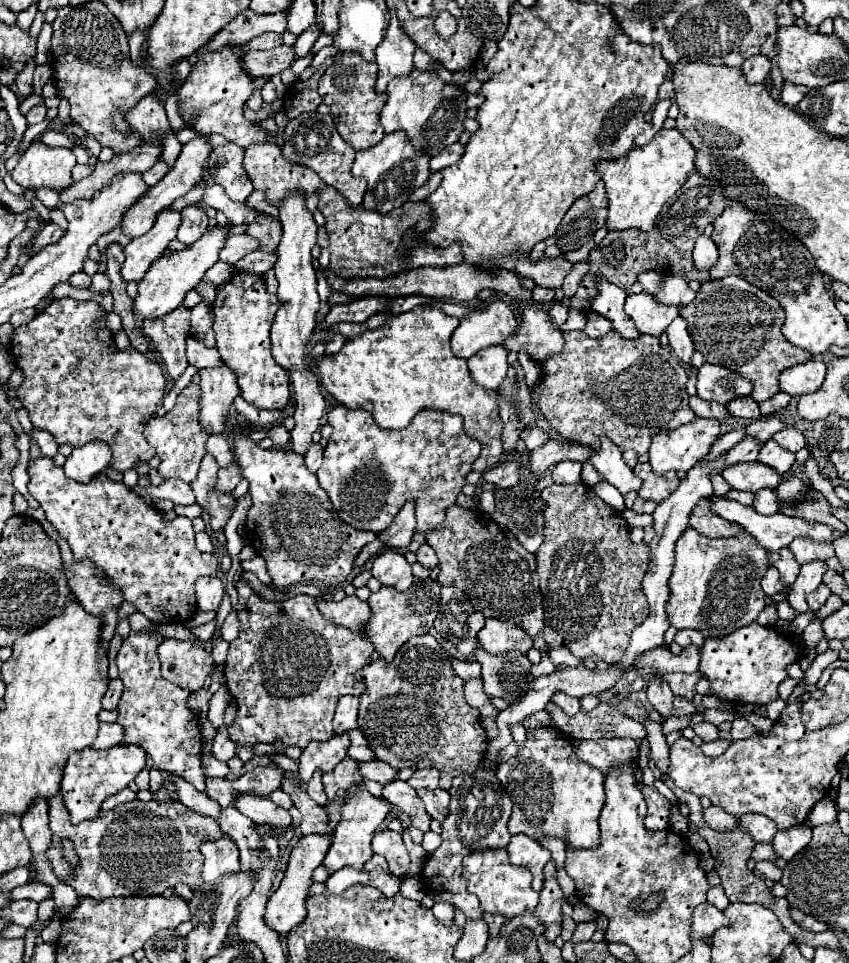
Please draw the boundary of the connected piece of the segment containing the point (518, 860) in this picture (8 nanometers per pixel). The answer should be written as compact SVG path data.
M512 835L506 851L512 865L520 865L532 873L532 889L540 891L544 881L542 869L550 861L550 851L526 835Z

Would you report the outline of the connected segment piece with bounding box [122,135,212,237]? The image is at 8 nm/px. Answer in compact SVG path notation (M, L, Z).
M198 135L192 141L188 141L182 149L182 153L176 159L176 165L162 177L162 181L158 181L156 185L148 187L148 193L144 193L144 197L140 197L140 201L136 205L132 205L132 209L128 209L128 213L124 213L124 221L122 221L122 231L130 237L140 237L142 233L146 233L154 221L156 215L166 209L170 203L174 203L178 197L184 197L190 189L198 187L200 183L204 185L204 171L206 171L206 161L208 161L208 153L212 151L208 137Z

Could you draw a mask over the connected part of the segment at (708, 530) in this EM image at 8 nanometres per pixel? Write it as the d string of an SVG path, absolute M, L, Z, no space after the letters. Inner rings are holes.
M700 499L690 515L690 525L706 537L734 537L736 533L744 533L744 529L736 529L730 521L710 511L710 499Z

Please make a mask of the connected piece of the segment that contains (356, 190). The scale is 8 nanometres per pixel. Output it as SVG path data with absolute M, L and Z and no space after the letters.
M312 111L312 113L302 113L296 119L288 121L288 125L284 127L282 155L284 155L284 159L288 159L292 163L298 163L298 165L304 165L304 167L310 167L312 171L316 171L320 175L320 179L324 183L332 185L342 197L346 197L352 207L358 207L362 203L362 197L366 191L366 181L352 177L352 173L350 173L356 151L340 137L330 115Z

